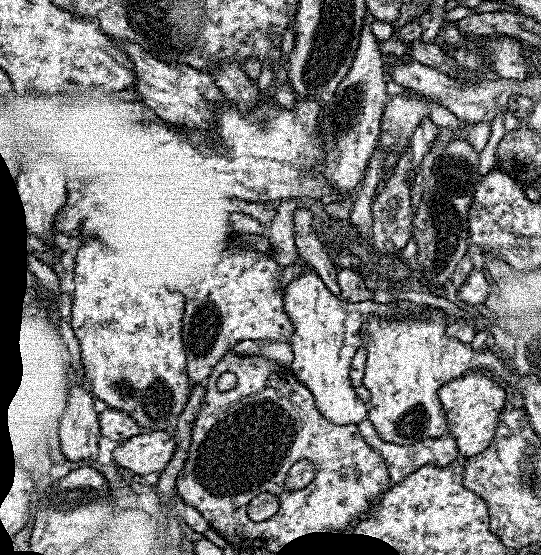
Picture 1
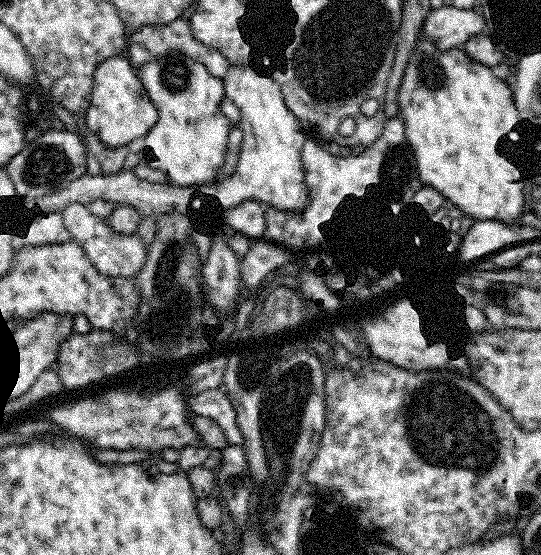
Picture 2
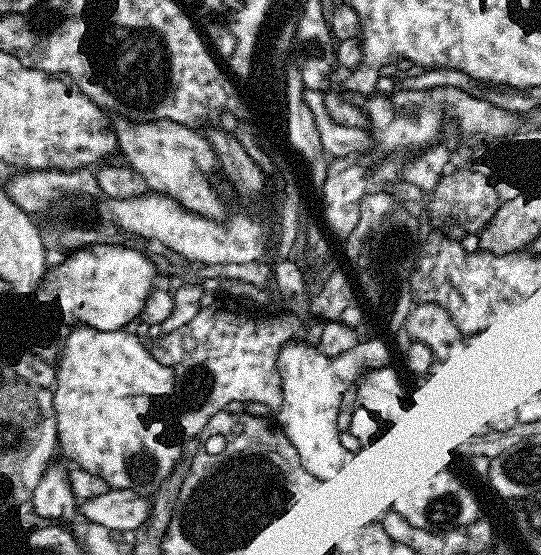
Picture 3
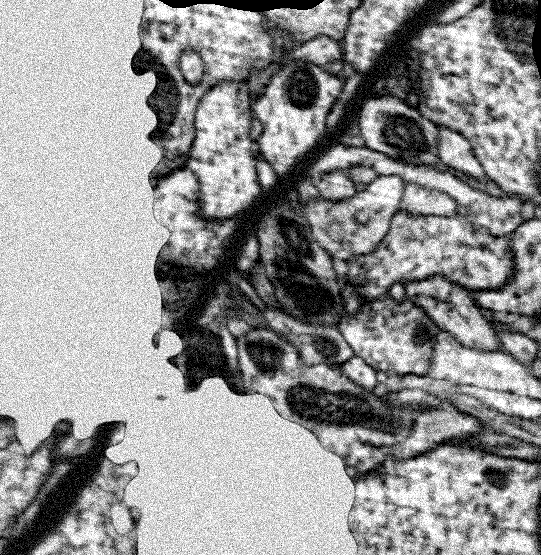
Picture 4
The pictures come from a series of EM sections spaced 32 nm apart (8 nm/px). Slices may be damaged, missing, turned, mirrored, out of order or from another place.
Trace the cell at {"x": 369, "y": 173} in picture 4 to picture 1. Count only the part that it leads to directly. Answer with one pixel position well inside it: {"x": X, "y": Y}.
{"x": 495, "y": 303}

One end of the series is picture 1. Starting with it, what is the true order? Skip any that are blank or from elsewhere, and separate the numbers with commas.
1, 3, 2, 4

